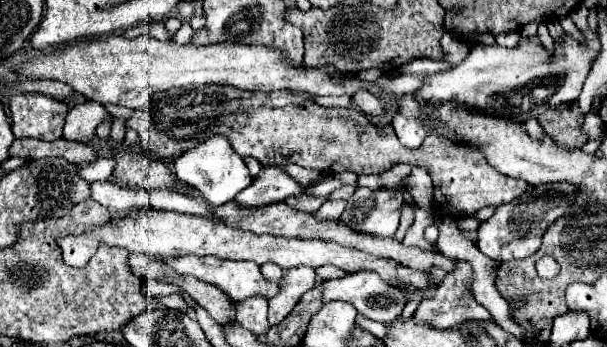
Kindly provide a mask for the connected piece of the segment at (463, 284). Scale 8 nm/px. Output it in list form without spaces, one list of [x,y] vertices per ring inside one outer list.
[[[454,261],[458,267],[454,271],[450,271],[446,275],[446,279],[440,283],[438,291],[434,297],[430,299],[422,299],[422,303],[418,305],[416,313],[414,313],[414,321],[418,323],[428,323],[434,329],[448,329],[452,325],[460,325],[462,321],[468,319],[482,319],[482,321],[492,321],[488,309],[484,309],[480,303],[476,303],[476,299],[472,297],[472,265],[466,261]]]

